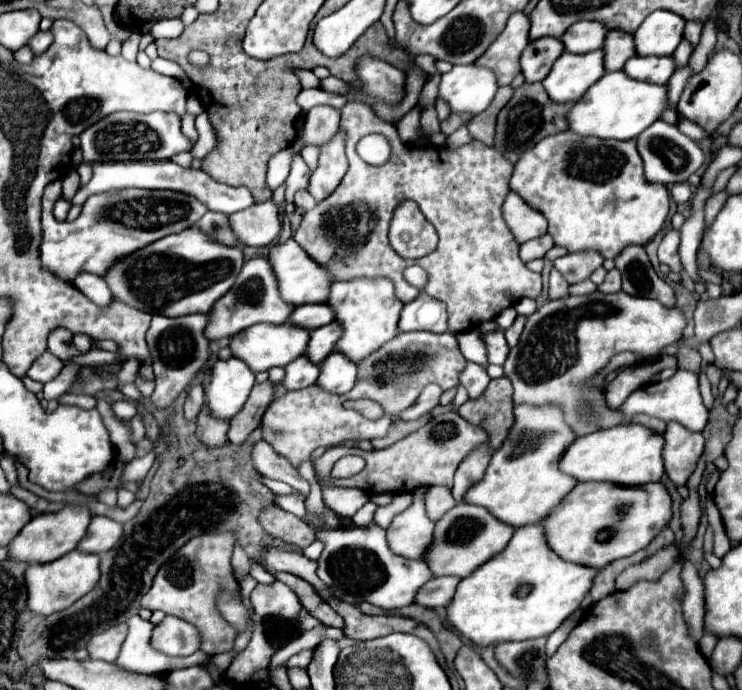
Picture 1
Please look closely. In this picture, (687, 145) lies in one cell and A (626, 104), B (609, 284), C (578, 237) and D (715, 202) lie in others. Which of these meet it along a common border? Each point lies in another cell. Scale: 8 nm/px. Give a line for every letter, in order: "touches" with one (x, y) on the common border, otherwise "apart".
A: touches (647, 128)
B: apart
C: touches (643, 167)
D: apart

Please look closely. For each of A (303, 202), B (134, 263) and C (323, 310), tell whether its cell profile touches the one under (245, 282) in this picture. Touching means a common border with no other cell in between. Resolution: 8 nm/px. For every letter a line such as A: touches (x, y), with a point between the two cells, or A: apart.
A: apart
B: touches (229, 290)
C: touches (291, 313)

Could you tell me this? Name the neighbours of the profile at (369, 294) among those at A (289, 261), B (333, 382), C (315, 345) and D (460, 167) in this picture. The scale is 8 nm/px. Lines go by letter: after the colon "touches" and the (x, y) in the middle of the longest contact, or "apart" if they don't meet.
A: touches (330, 291)
B: touches (347, 356)
C: touches (341, 334)
D: touches (374, 277)

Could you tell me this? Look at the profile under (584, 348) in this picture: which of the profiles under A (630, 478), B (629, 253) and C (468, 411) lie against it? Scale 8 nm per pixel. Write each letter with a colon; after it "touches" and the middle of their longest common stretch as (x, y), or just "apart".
A: touches (599, 429)
B: touches (648, 297)
C: touches (511, 387)

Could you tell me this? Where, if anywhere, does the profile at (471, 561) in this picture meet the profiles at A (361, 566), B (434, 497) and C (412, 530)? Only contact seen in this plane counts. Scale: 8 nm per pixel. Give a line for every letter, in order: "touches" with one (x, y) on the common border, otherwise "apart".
A: touches (429, 566)
B: touches (445, 513)
C: touches (432, 541)

